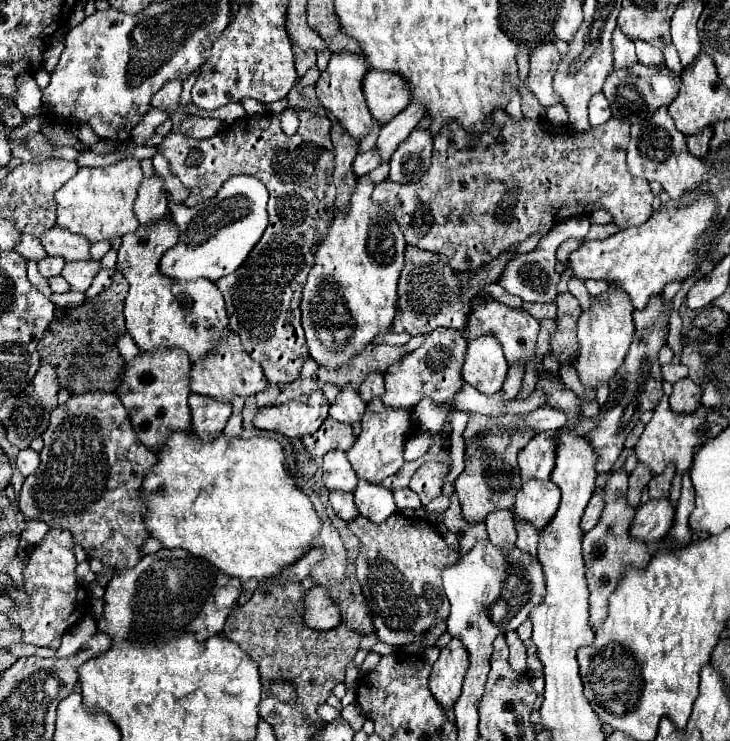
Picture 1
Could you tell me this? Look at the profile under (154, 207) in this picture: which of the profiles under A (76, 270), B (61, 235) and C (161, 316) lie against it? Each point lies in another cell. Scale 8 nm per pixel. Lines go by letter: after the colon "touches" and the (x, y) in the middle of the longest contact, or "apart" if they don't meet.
A: apart
B: apart
C: touches (153, 223)

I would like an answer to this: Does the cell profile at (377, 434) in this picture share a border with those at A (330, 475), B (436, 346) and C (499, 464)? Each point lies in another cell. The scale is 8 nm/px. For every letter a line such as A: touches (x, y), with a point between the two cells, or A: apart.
A: touches (351, 465)
B: touches (393, 407)
C: apart

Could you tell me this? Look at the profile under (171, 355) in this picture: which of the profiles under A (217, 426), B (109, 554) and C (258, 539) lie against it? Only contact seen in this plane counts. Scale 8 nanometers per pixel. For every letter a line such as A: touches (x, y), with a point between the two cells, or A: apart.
A: touches (190, 413)
B: touches (133, 428)
C: touches (171, 434)

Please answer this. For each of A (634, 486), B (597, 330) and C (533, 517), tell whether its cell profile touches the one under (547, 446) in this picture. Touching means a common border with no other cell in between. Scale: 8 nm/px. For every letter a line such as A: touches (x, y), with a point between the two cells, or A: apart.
A: apart
B: apart
C: touches (536, 479)

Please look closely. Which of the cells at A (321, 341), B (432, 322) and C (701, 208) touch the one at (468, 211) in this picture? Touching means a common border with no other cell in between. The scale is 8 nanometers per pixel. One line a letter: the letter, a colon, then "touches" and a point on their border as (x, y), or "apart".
A: touches (388, 215)
B: touches (435, 255)
C: touches (639, 224)

